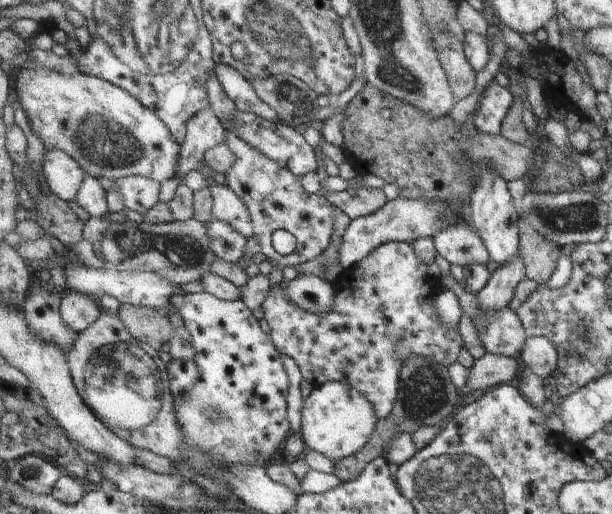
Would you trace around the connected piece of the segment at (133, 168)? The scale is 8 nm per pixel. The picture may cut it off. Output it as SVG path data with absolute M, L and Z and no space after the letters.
M30 61L26 67L18 67L17 93L22 106L31 119L35 133L39 135L48 150L66 151L88 175L98 179L112 179L120 176L145 176L164 183L177 175L181 146L168 127L152 109L142 105L127 90L111 82L85 73L64 76L44 66L34 66Z

